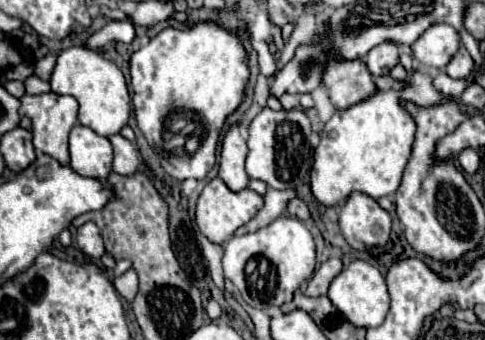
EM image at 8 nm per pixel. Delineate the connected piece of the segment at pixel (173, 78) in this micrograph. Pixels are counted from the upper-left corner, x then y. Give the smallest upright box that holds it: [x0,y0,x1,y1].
[131,20,249,180]

